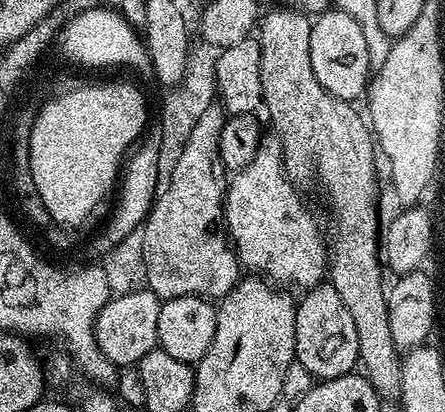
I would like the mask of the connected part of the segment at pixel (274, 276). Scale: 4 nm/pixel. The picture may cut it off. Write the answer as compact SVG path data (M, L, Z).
M276 134L262 138L257 144L251 165L236 172L225 188L225 218L223 226L237 253L237 261L246 272L260 277L281 289L308 289L316 287L327 275L327 239L321 236L321 227L313 211L301 200L288 175L285 174L285 156L281 154L281 140Z

